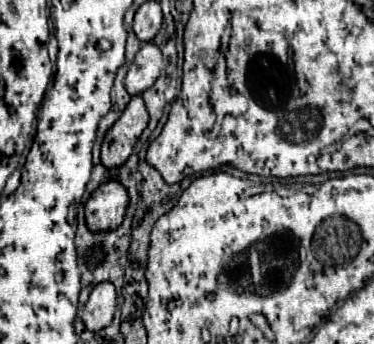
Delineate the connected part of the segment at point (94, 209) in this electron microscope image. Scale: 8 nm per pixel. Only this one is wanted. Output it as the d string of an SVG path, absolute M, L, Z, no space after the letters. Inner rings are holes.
M109 179L101 183L89 197L85 205L85 217L91 231L109 231L121 225L125 217L125 209L129 205L127 189L115 181Z

